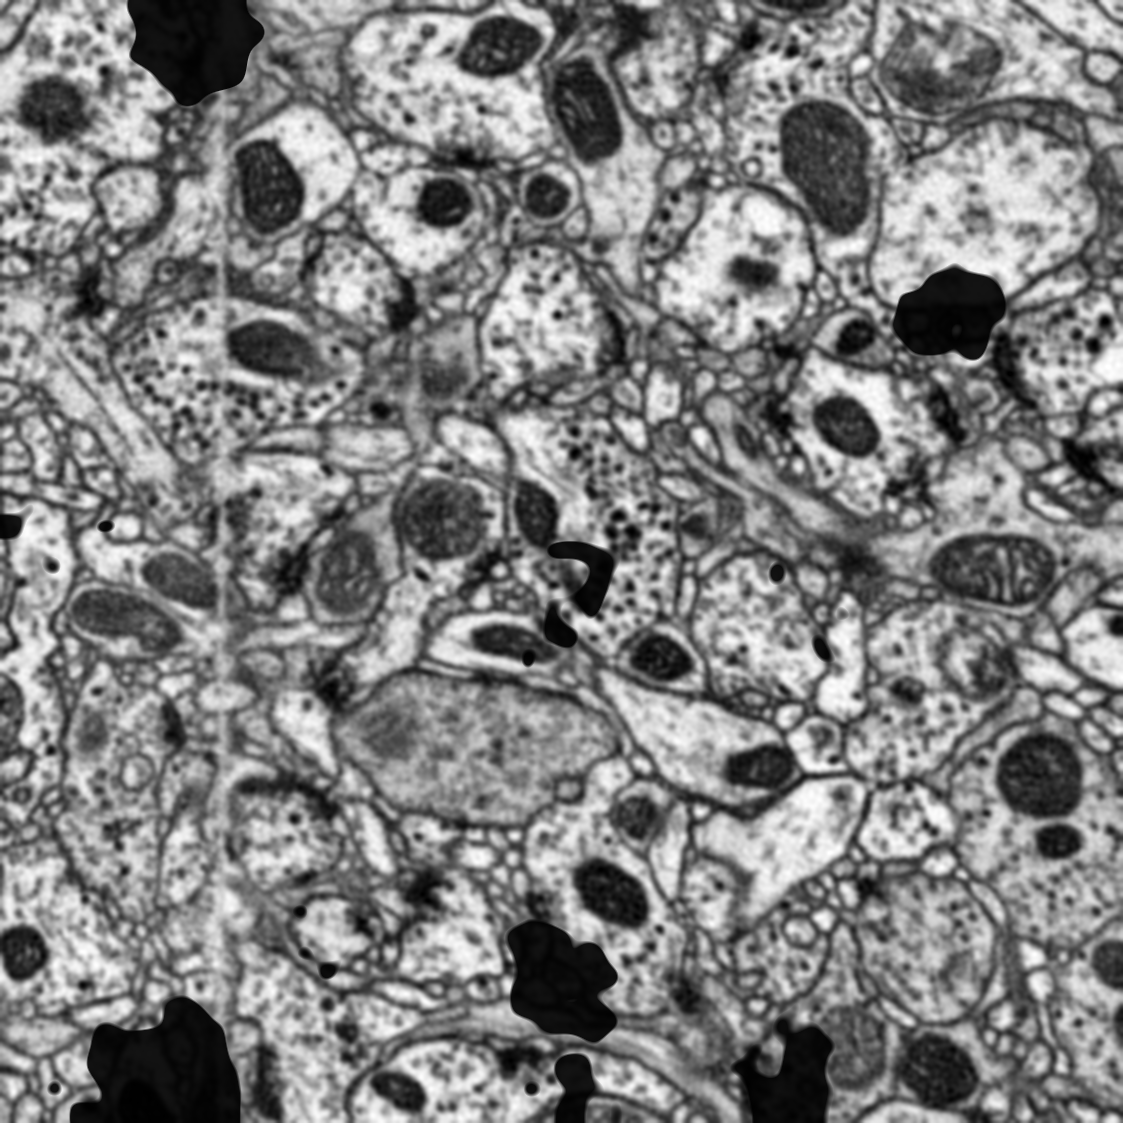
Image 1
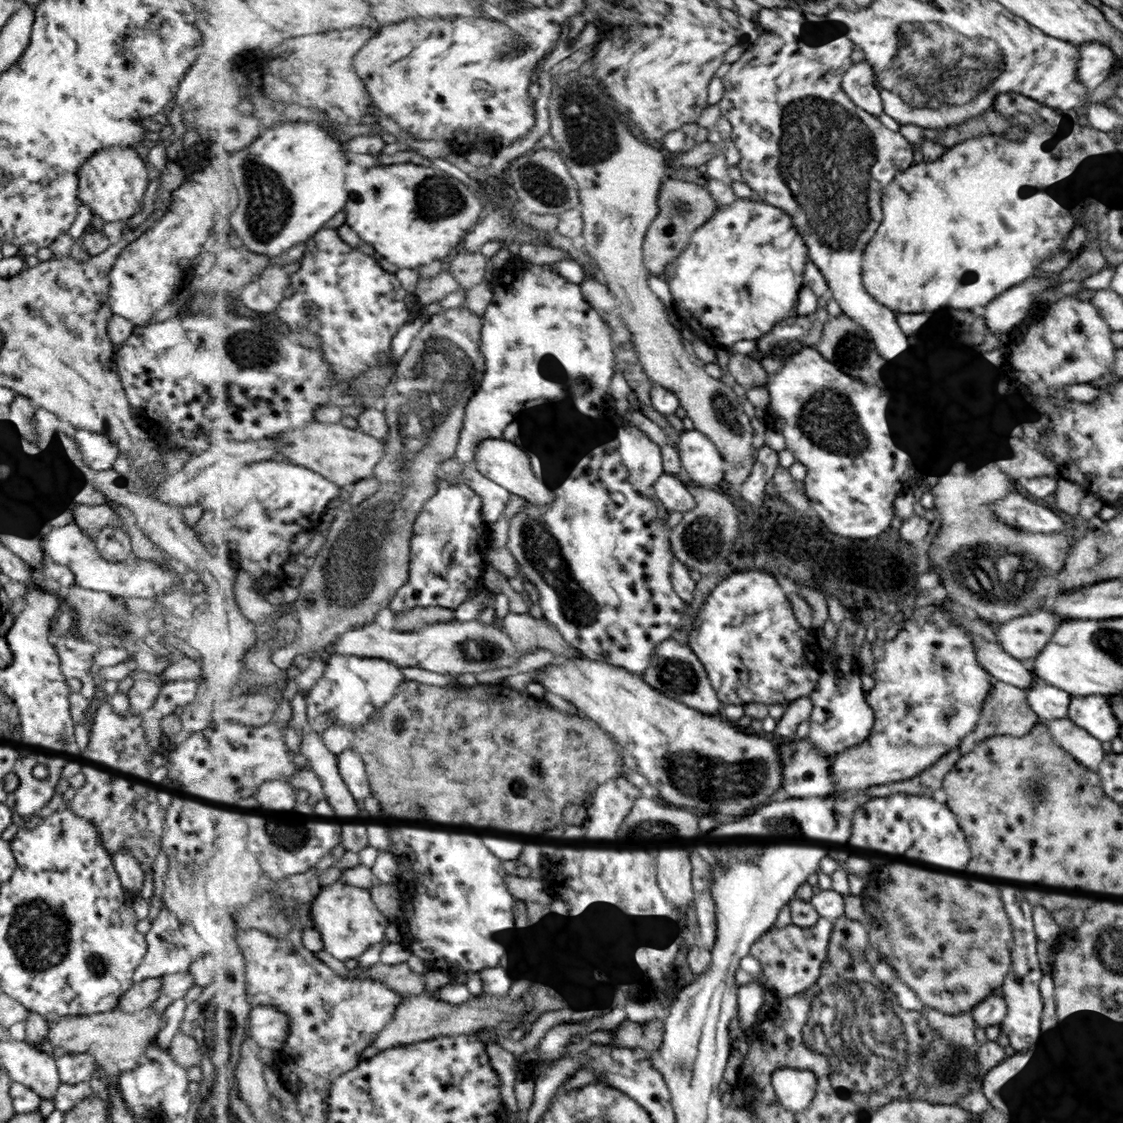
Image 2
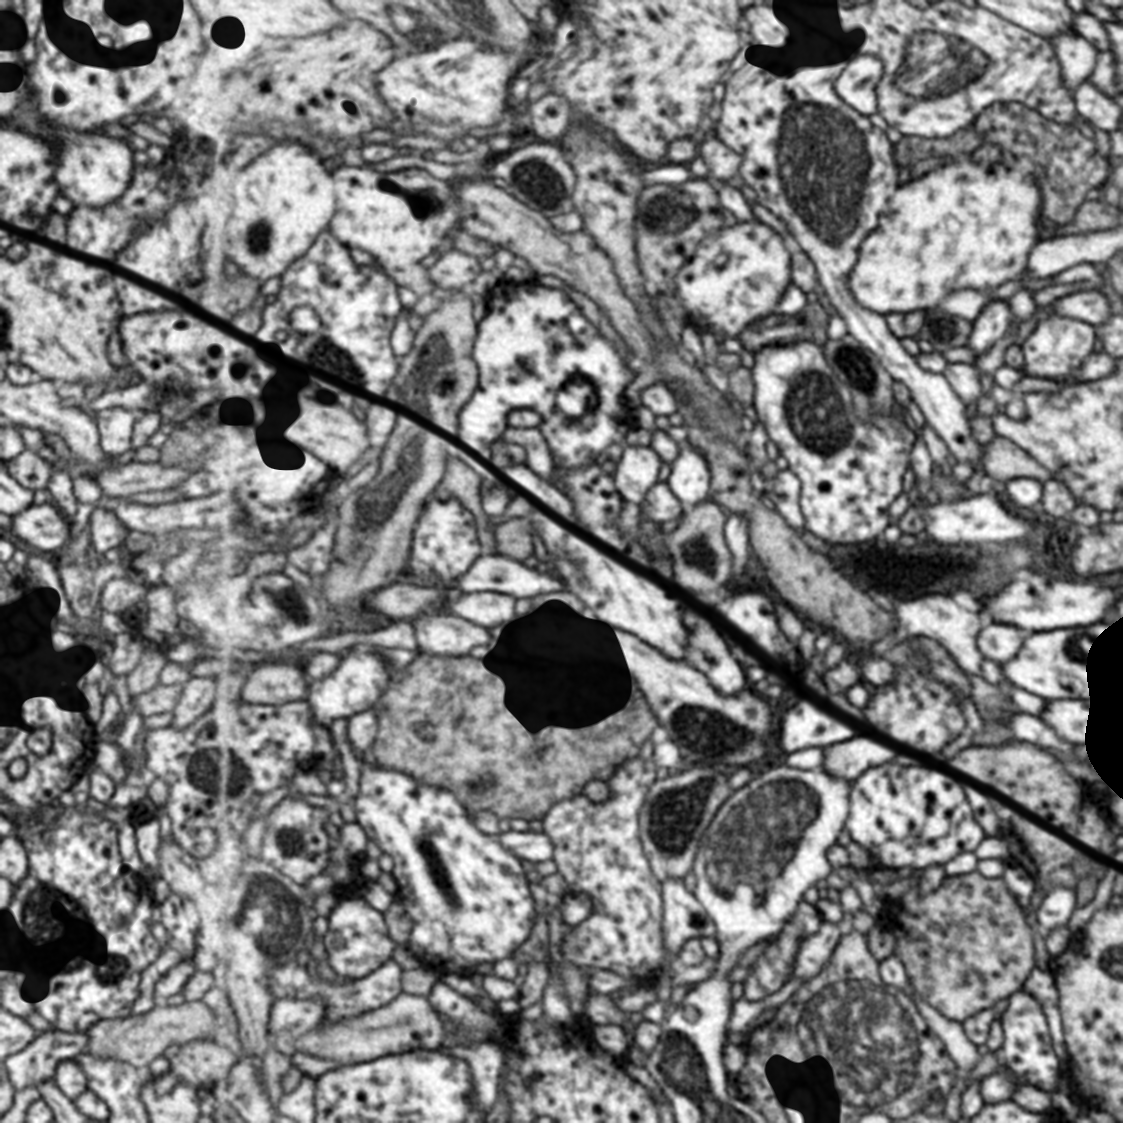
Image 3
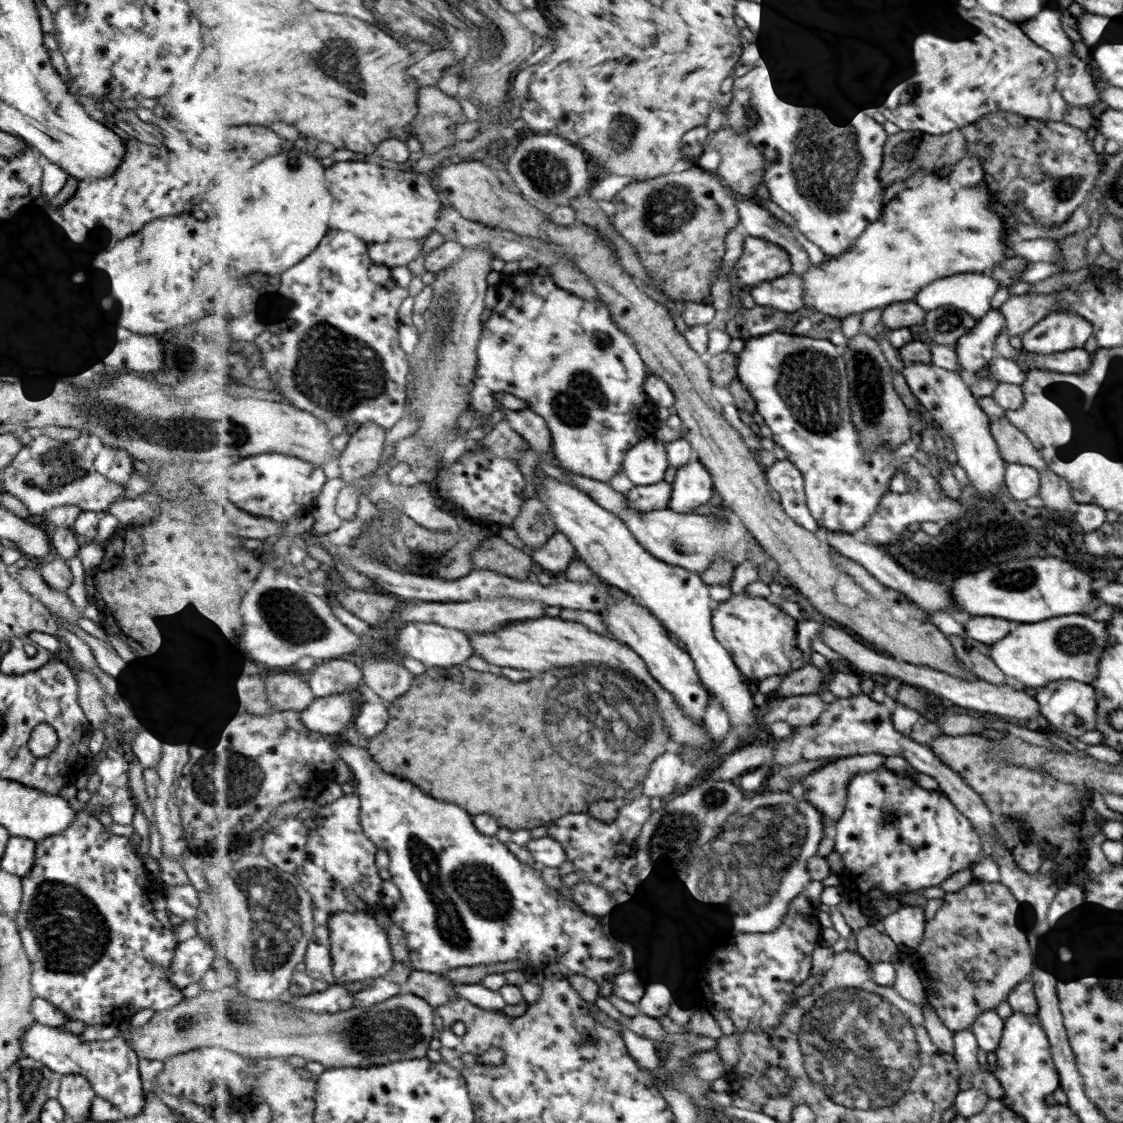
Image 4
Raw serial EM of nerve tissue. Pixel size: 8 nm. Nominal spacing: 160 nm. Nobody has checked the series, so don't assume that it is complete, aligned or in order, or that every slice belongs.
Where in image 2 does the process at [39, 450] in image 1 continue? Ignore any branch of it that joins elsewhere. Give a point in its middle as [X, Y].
[20, 414]

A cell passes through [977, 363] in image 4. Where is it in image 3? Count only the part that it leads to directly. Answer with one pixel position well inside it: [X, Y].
[992, 322]

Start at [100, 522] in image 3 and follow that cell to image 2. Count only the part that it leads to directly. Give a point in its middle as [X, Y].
[113, 545]

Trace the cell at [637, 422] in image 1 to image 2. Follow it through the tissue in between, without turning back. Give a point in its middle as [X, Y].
[644, 459]

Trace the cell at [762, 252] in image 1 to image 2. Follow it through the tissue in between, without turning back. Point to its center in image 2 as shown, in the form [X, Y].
[744, 273]

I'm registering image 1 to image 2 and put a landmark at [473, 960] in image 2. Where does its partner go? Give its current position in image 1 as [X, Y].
[472, 971]

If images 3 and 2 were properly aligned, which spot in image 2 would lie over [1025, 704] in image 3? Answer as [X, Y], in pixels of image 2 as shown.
[1031, 697]

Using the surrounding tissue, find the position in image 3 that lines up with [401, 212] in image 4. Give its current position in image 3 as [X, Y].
[397, 220]

